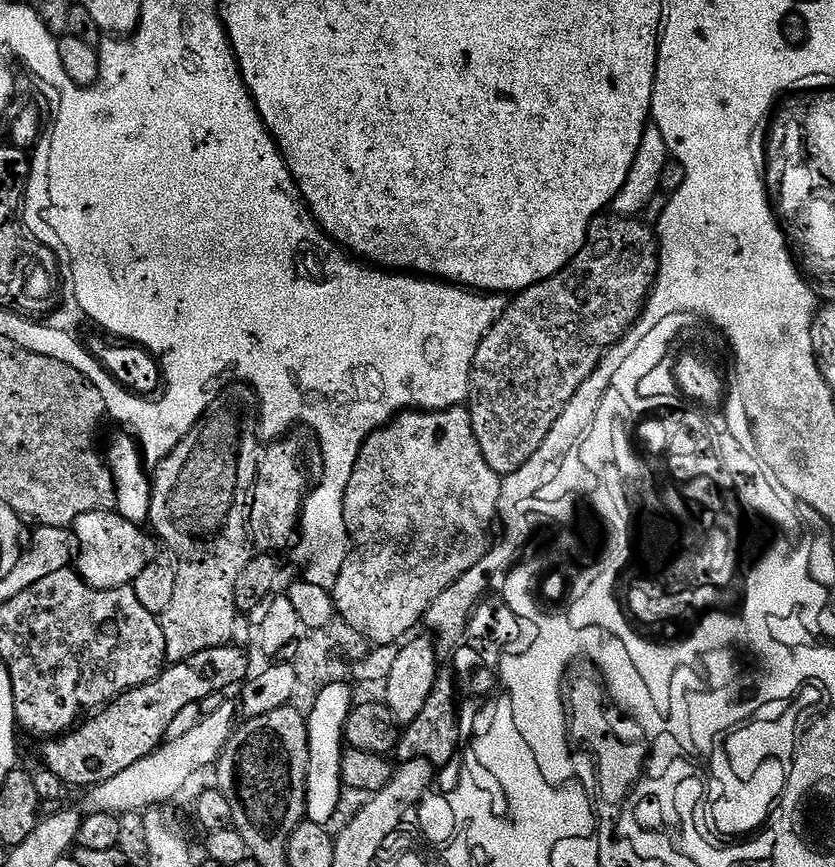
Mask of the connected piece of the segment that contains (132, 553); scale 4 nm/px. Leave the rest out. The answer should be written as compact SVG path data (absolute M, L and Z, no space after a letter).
M111 512L82 514L74 525L78 555L74 561L80 579L92 588L126 588L142 574L148 565L150 551L141 525L132 524L126 517Z

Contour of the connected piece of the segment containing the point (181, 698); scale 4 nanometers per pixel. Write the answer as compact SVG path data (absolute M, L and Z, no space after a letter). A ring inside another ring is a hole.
M231 643L202 650L180 664L165 667L157 680L123 692L103 709L89 715L79 726L62 736L49 739L44 748L43 767L58 774L65 786L72 784L87 790L106 782L122 770L130 770L134 762L146 758L165 743L174 718L186 706L200 704L227 688L243 685L249 679L248 656ZM92 716L92 717L90 717ZM88 720L88 721L87 721Z

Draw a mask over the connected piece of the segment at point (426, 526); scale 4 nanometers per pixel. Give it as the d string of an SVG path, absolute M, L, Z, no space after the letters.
M457 406L441 412L419 410L401 412L389 424L379 428L374 434L370 434L358 454L358 462L354 462L354 470L350 474L350 482L346 486L344 517L348 527L350 547L334 589L337 617L354 630L358 630L358 634L362 634L369 645L392 644L395 640L400 639L403 641L409 635L407 632L419 620L421 623L427 617L428 607L435 602L438 594L442 594L454 582L458 582L458 578L462 578L462 574L466 574L466 570L470 570L470 566L474 566L490 550L488 535L492 532L492 523L495 525L498 520L497 512L502 499L501 483L501 476L494 470L490 470L490 466L486 466L486 458L482 458L482 450L478 446L478 438L474 438L474 426L470 422L467 407Z

